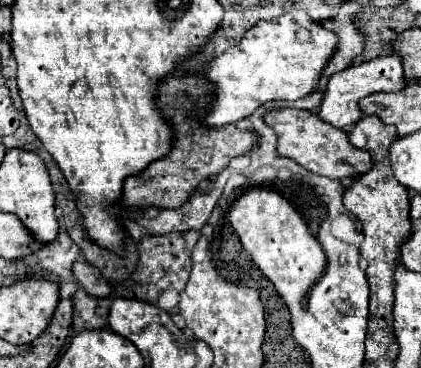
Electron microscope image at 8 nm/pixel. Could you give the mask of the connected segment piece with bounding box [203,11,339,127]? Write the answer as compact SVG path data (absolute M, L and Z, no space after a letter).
M289 11L271 21L261 21L247 31L241 43L207 65L203 75L217 87L207 123L213 127L237 123L267 101L295 101L317 91L319 77L335 55L337 43L335 33L327 31L319 21L313 21L305 11Z

